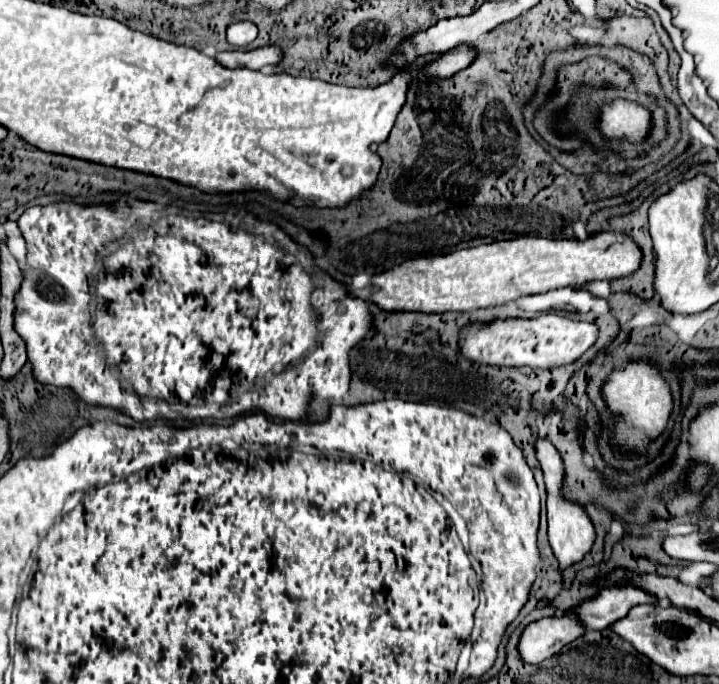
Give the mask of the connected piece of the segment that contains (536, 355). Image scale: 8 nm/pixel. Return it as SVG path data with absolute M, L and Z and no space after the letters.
M541 314L535 320L491 322L487 326L473 324L461 332L461 352L471 362L495 366L535 366L553 368L575 362L597 340L597 326L589 322L573 322L565 316Z

